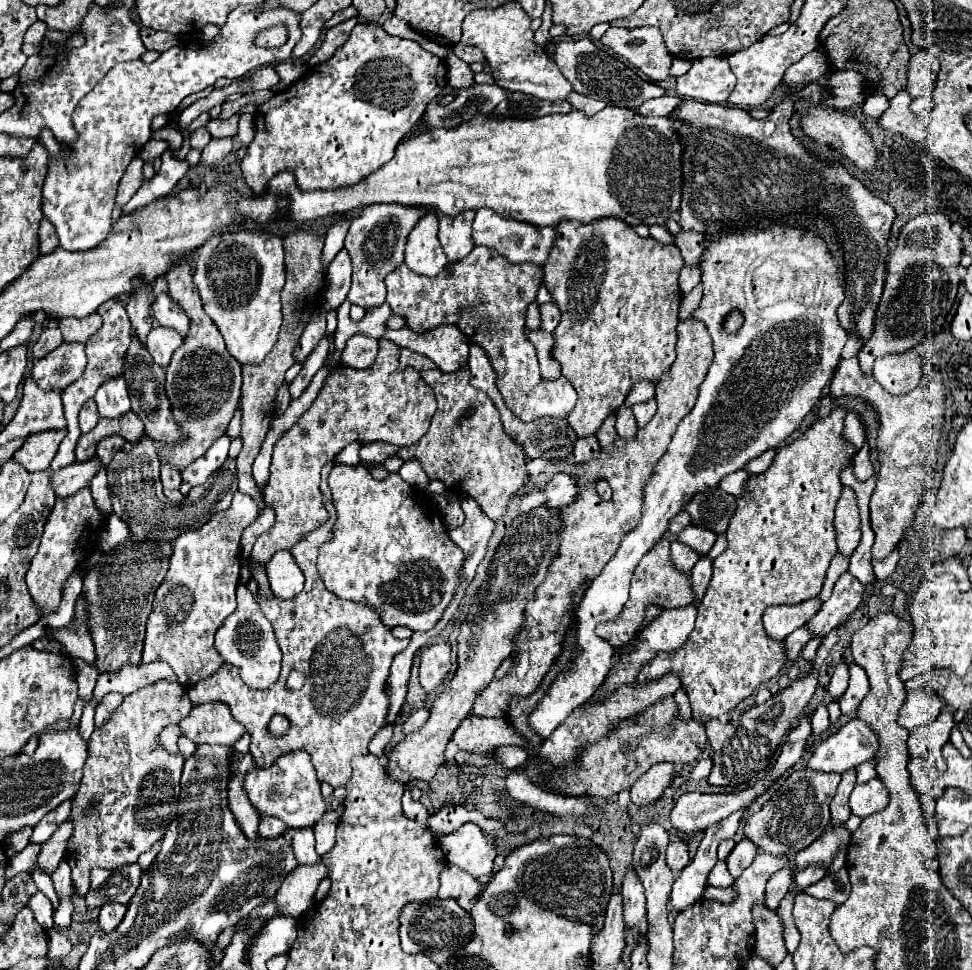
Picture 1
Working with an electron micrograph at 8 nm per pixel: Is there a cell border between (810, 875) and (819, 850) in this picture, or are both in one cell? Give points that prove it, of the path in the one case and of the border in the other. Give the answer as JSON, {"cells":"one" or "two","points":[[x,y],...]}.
{"cells":"two","points":[[795,872],[801,871],[802,869],[805,869],[808,865],[811,864],[823,865],[825,866],[825,868],[827,868]]}

